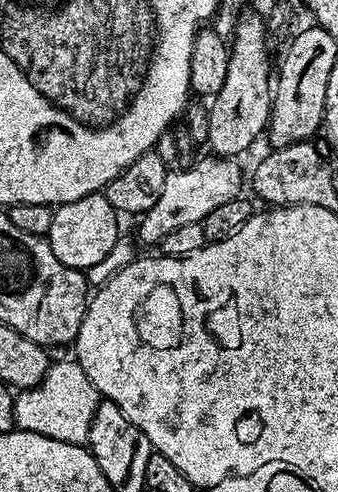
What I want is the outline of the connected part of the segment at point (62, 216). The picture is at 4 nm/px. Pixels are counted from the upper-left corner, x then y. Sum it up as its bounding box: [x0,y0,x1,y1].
[47,191,119,270]

